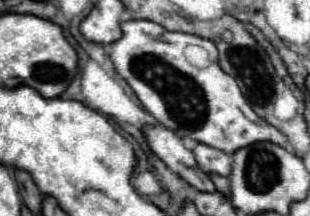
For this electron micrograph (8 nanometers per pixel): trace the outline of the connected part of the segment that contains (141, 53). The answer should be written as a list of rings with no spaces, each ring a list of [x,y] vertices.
[[[124,21],[122,23],[122,37],[112,43],[110,59],[120,77],[128,81],[136,97],[140,99],[142,107],[154,115],[154,119],[164,125],[166,129],[178,133],[180,137],[190,137],[196,143],[210,145],[220,149],[228,155],[234,151],[248,147],[258,141],[272,141],[280,147],[286,147],[286,137],[274,129],[270,123],[260,119],[248,101],[244,99],[238,83],[234,77],[224,73],[218,65],[218,49],[212,41],[202,39],[198,35],[182,33],[182,31],[168,31],[154,21]]]

